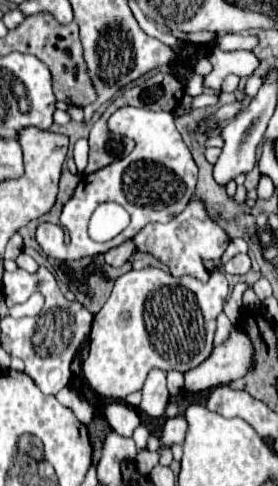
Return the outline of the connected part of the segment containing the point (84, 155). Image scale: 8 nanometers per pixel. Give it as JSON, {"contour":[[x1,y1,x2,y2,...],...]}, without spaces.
{"contour":[[80,138,74,144,74,162,76,162,76,168,78,168,78,176,82,176,82,172,86,168,86,162,88,162,88,140]]}

